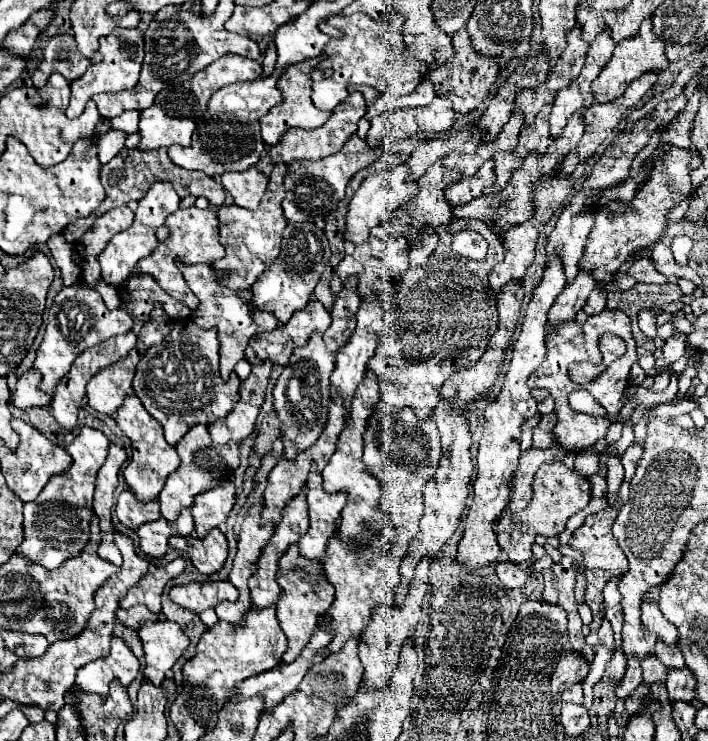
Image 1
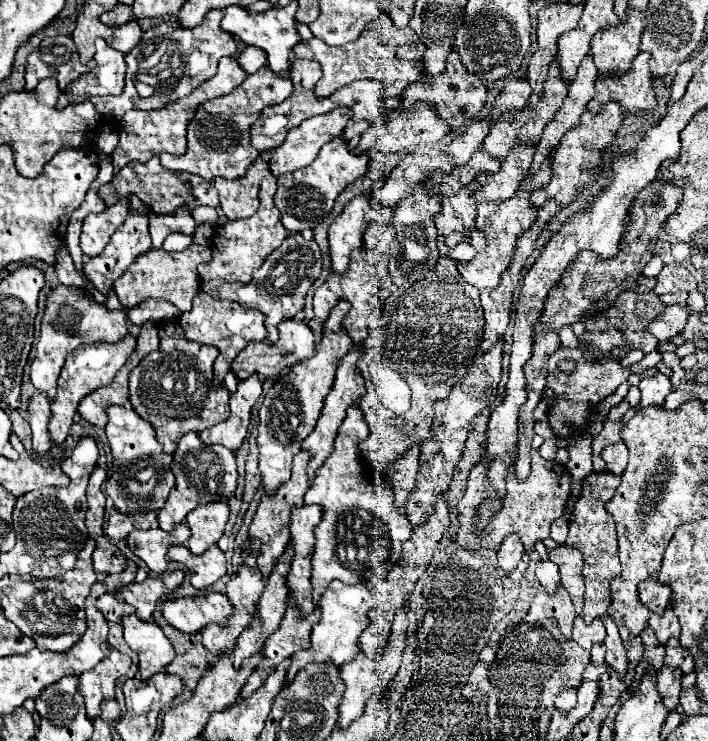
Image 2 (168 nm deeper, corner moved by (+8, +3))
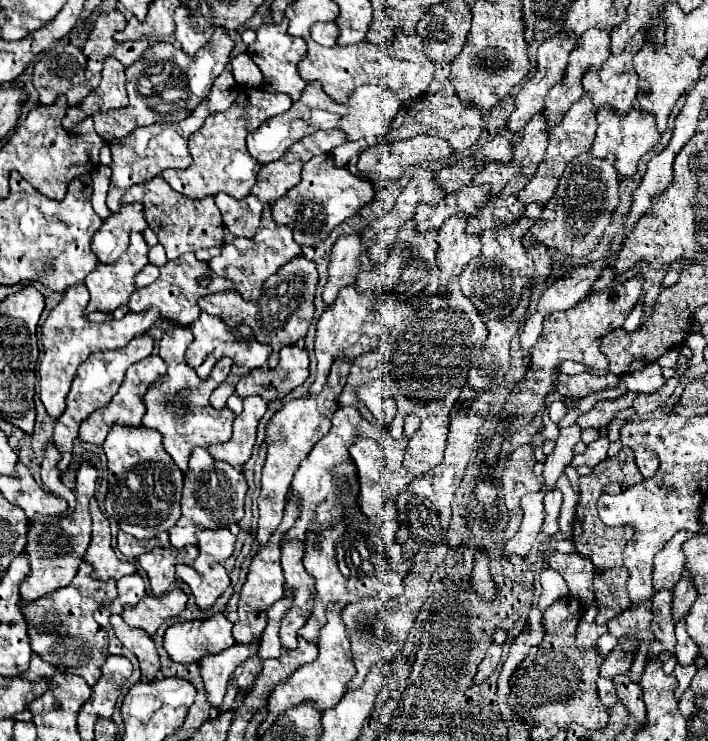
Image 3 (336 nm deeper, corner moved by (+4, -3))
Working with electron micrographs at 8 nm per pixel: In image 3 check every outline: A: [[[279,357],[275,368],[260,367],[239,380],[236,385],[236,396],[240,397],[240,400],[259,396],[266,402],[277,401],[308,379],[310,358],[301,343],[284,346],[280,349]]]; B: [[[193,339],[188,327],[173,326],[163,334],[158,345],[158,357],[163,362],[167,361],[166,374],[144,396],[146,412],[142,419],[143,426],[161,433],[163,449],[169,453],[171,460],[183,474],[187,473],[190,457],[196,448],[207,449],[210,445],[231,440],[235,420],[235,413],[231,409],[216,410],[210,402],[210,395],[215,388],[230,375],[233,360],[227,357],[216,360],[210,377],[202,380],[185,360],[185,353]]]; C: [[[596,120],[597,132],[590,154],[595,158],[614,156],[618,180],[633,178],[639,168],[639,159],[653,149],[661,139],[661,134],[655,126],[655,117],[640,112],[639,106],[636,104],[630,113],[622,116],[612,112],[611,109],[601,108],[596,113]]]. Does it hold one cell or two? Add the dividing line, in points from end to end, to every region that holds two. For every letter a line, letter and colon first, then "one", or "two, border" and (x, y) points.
A: one
B: one
C: one

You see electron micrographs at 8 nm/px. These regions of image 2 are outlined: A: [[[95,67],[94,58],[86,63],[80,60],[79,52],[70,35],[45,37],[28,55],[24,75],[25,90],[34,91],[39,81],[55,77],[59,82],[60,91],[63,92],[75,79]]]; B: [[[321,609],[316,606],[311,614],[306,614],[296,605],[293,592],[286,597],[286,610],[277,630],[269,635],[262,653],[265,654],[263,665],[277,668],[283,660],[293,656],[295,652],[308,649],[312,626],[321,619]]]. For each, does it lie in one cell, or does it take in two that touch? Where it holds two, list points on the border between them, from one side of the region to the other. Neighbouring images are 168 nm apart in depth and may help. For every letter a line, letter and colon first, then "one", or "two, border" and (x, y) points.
A: one
B: one

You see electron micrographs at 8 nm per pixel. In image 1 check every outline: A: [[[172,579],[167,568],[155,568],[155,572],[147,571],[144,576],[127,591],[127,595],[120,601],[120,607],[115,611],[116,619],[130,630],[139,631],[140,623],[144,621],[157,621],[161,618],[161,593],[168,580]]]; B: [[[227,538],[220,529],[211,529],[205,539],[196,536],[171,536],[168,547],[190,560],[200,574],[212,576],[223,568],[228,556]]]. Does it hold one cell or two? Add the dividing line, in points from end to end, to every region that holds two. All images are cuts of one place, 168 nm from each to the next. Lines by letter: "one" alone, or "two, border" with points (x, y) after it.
A: two, border (120, 607), (129, 608), (132, 605), (143, 604), (154, 613), (160, 615)
B: one

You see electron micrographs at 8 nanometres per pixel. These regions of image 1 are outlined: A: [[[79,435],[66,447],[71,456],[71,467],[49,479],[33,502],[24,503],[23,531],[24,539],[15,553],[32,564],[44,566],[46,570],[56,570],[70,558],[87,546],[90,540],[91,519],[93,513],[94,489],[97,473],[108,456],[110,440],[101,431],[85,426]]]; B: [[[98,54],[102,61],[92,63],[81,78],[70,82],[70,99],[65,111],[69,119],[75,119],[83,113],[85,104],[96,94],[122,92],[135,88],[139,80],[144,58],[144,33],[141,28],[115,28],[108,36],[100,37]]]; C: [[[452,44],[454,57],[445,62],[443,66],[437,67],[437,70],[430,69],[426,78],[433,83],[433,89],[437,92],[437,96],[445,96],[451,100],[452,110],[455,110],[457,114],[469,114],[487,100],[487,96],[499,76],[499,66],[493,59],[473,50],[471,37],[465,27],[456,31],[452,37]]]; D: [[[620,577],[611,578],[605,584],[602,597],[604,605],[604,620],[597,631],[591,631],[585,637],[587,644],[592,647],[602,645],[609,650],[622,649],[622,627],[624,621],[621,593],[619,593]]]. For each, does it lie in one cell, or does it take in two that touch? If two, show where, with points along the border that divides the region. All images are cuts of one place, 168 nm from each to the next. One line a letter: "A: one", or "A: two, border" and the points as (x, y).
A: one
B: one
C: one
D: two, border (604, 619), (610, 623), (613, 632), (614, 648)

